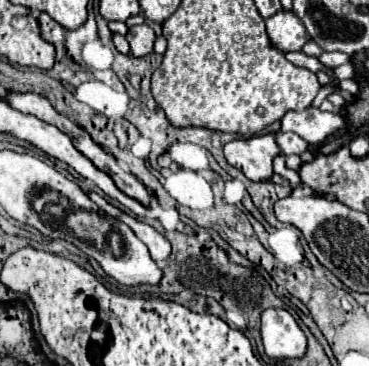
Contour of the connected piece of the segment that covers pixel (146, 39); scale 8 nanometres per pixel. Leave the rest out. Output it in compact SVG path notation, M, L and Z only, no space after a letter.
M142 23L142 25L130 27L128 33L126 33L126 39L128 39L128 43L130 43L130 53L132 53L134 57L142 57L142 55L152 53L156 35L154 35L152 27L148 27L146 23Z

